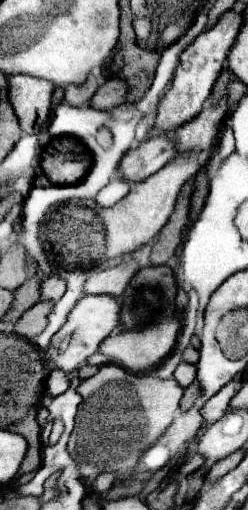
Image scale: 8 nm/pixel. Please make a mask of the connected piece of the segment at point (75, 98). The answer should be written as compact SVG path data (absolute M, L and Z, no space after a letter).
M90 75L90 77L86 79L86 83L82 83L80 87L76 87L76 85L68 85L68 87L66 87L64 101L66 101L68 105L74 105L74 107L88 105L90 99L92 99L92 95L96 93L96 89L98 89L98 81L96 81L94 75Z

